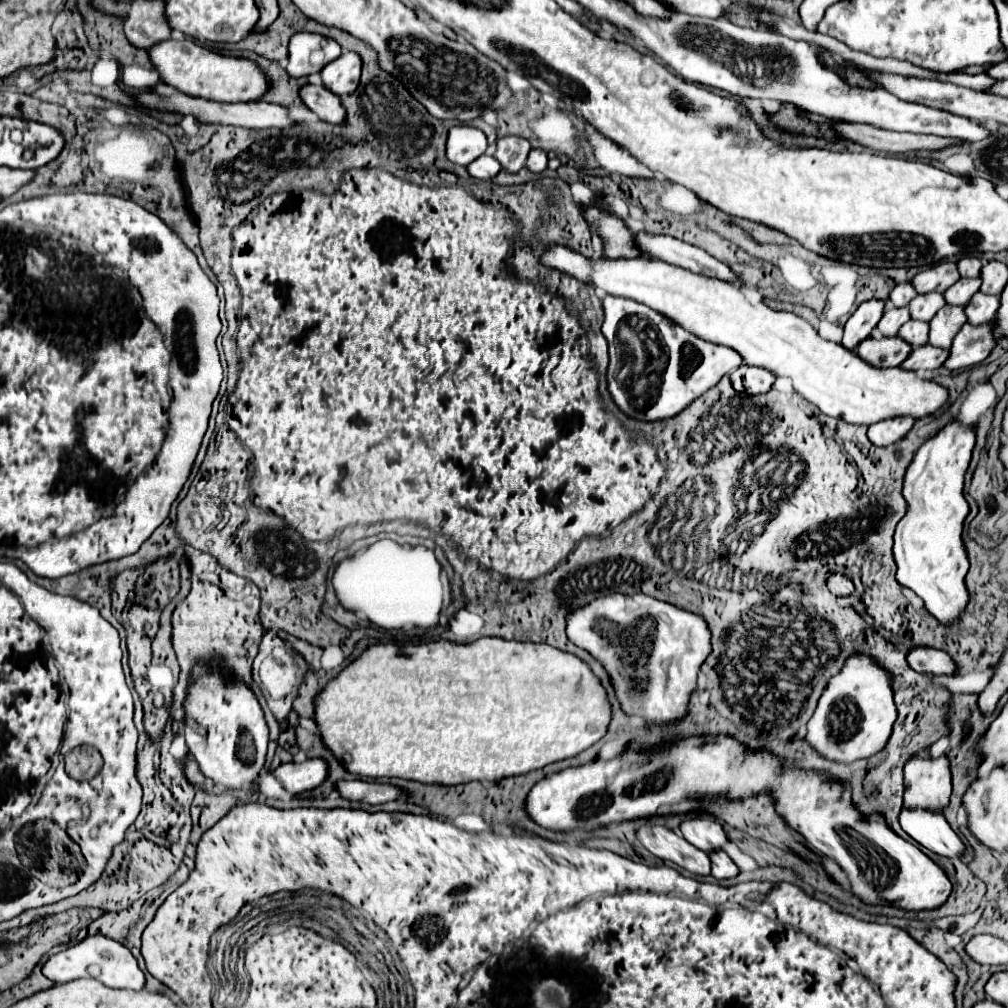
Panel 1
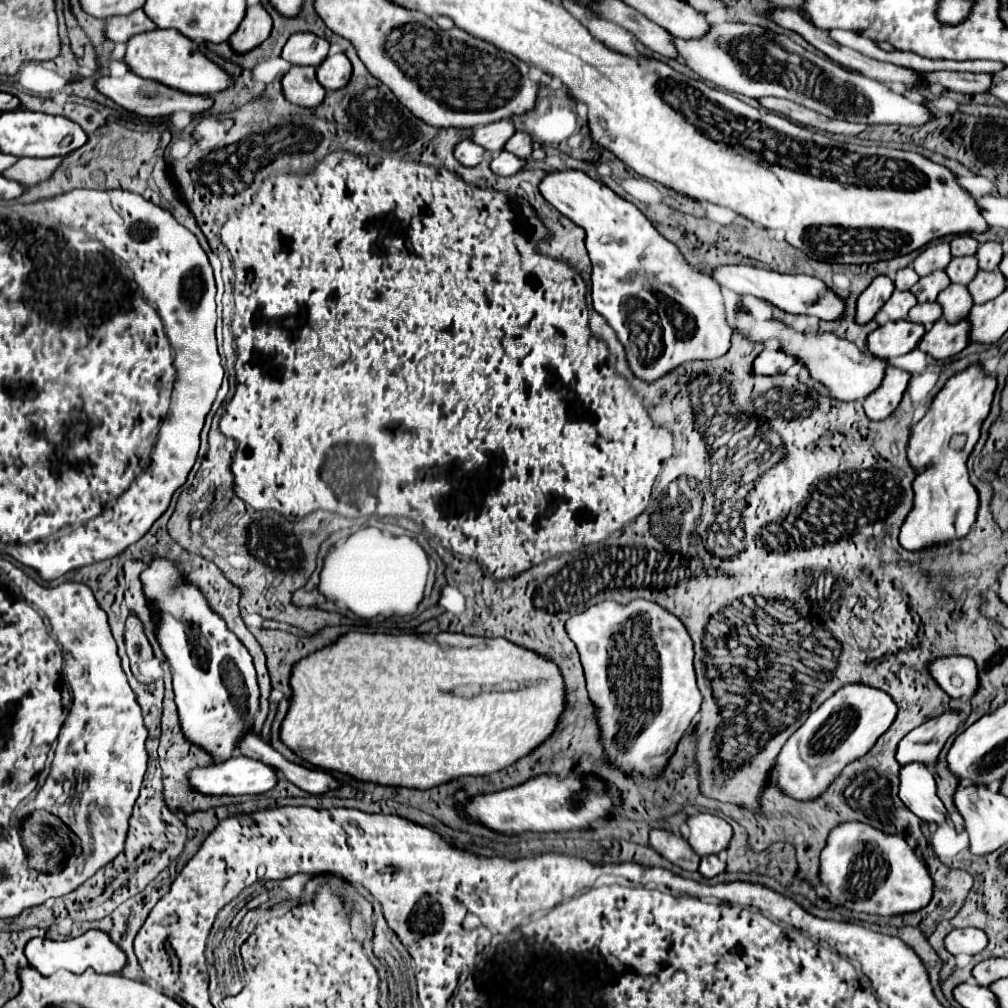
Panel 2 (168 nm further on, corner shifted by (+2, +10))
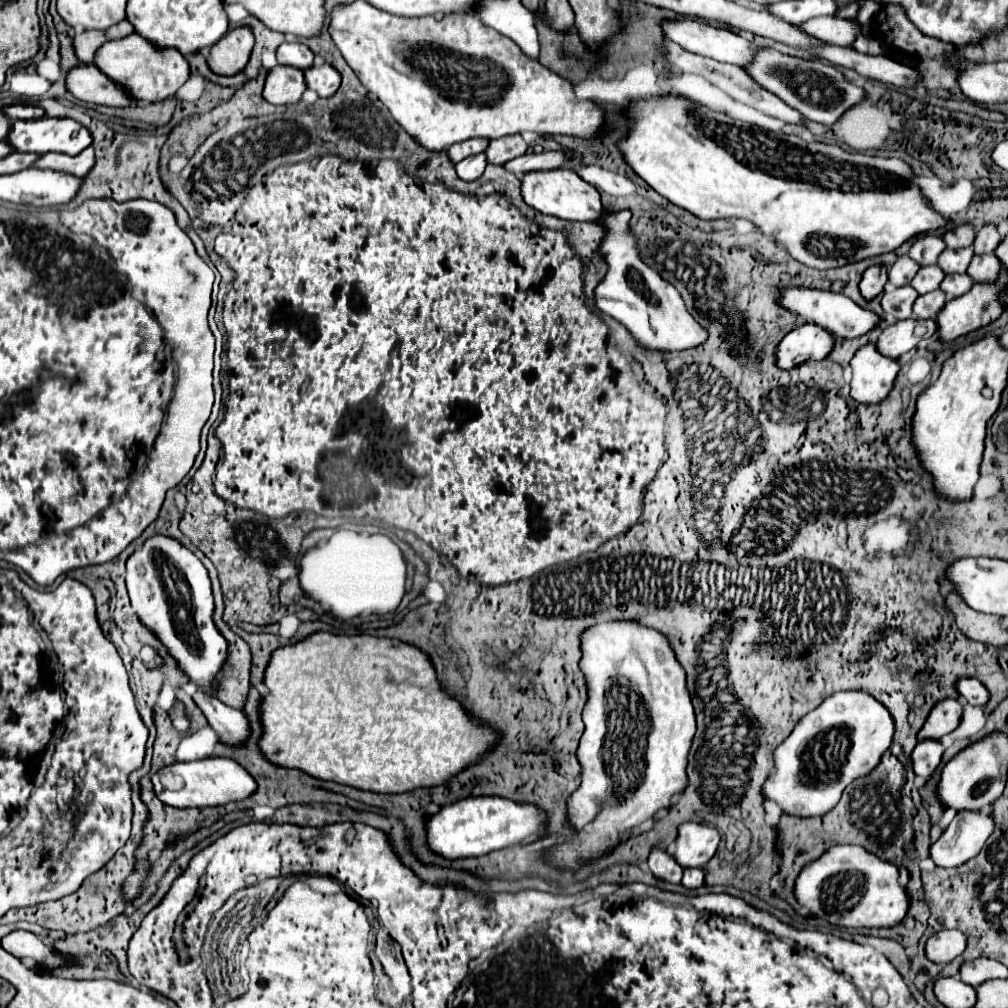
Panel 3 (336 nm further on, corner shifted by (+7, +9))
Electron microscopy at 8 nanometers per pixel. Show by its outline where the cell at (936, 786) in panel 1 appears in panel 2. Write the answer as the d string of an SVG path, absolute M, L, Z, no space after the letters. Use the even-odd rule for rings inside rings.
M946 711L926 721L900 741L896 759L900 761L900 765L908 765L908 761L924 761L926 765L932 765L938 759L944 743L950 739L950 735L956 733L960 723L962 717L958 711Z

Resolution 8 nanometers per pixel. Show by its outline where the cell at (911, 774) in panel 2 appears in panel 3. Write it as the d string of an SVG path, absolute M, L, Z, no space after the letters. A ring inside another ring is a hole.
M933 740L919 742L911 752L911 766L915 776L925 778L925 782L929 782L941 760L941 754L943 754L941 742L933 742Z

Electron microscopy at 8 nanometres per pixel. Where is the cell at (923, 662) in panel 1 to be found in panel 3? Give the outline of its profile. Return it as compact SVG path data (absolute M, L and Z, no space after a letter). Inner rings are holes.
M963 676L963 678L957 680L955 688L957 688L957 692L959 692L965 700L969 700L969 704L973 704L973 706L983 706L983 704L987 704L987 700L989 700L987 688L985 688L977 678L967 678L967 676Z

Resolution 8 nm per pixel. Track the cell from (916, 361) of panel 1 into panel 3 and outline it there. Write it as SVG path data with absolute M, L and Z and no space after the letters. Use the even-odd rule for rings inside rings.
M975 284L967 294L949 300L937 316L939 342L953 342L955 338L979 330L997 320L1003 308L997 302L1001 284Z

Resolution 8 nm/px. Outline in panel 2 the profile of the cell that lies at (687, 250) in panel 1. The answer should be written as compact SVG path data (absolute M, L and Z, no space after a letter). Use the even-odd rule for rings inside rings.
M724 265L720 269L714 269L712 277L722 285L732 289L738 295L752 295L764 301L770 301L778 309L794 315L814 315L822 321L840 321L846 311L846 303L842 297L838 297L830 287L826 287L820 279L810 275L788 275L778 271L766 271L746 265Z

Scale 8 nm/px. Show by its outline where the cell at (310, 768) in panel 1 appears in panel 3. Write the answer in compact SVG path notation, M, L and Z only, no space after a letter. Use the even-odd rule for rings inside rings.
M205 758L195 762L177 762L161 768L153 778L153 790L163 804L175 808L203 808L221 806L227 802L239 802L257 790L255 778L231 758Z

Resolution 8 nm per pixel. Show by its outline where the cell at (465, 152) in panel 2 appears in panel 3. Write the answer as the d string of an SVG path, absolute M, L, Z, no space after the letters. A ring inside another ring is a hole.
M475 154L471 158L465 158L465 160L457 162L455 170L457 170L459 178L463 178L467 182L473 182L483 174L485 166L487 166L487 156L485 154Z

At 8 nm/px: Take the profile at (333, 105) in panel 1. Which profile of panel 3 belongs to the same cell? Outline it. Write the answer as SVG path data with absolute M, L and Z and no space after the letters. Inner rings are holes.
M275 66L265 80L263 98L271 104L295 104L305 92L303 72L293 66Z

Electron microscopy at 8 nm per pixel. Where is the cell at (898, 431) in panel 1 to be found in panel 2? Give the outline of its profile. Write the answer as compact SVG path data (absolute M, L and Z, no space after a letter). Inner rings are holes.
M888 365L884 371L884 379L882 379L880 387L876 391L872 391L862 401L868 419L880 421L880 419L890 417L894 413L894 409L898 407L898 403L902 401L908 379L910 379L910 373Z

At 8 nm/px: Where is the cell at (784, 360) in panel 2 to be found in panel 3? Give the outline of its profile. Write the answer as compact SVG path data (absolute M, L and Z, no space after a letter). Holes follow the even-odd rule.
M803 324L791 330L779 344L775 352L775 362L783 370L791 370L805 362L823 360L833 348L835 336L815 324Z

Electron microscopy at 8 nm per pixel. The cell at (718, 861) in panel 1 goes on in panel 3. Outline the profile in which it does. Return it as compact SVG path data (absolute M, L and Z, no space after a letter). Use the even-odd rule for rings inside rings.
M685 868L683 880L681 880L681 884L683 884L685 888L699 888L703 882L705 882L703 868Z

